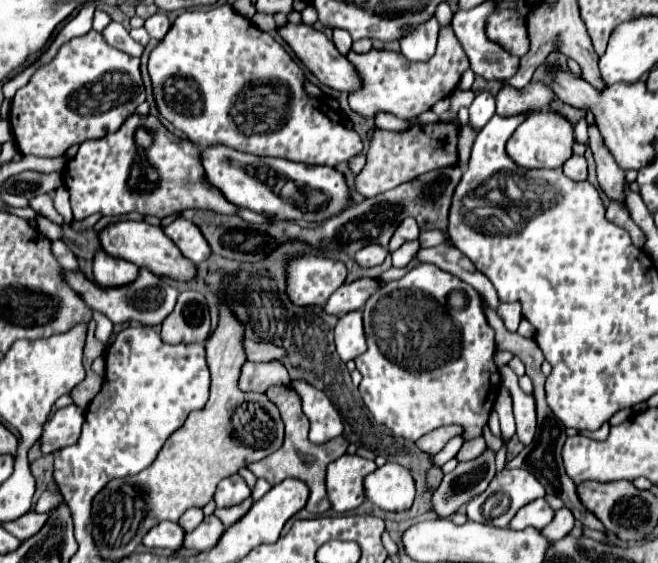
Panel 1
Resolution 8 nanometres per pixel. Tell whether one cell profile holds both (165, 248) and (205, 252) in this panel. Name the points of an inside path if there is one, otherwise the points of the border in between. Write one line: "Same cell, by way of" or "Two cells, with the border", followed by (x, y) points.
Two cells, with the border (164, 229), (166, 236), (169, 236), (174, 241), (180, 252), (197, 265)

